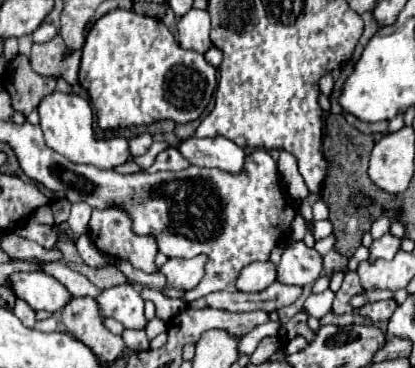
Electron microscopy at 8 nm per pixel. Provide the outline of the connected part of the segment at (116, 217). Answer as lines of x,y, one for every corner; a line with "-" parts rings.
115,207
105,211
93,211
89,221
89,231
91,239
103,253
129,261
133,267
145,273
157,271
155,239
135,235
131,229
131,219
127,217
125,211

